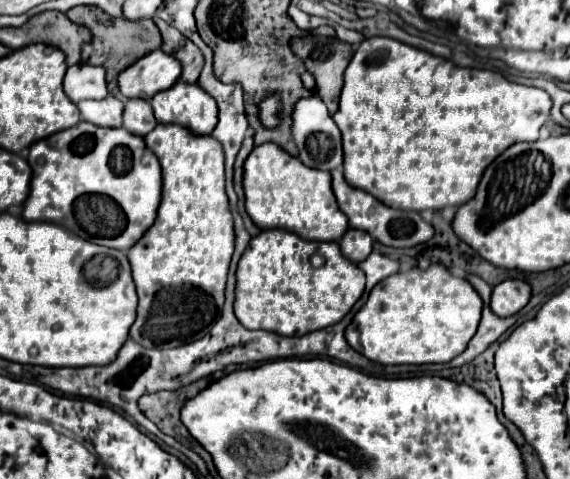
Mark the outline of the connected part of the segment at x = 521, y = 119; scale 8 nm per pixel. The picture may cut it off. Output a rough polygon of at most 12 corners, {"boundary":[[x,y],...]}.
{"boundary":[[367,38],[333,120],[385,206],[473,198],[545,90]]}

